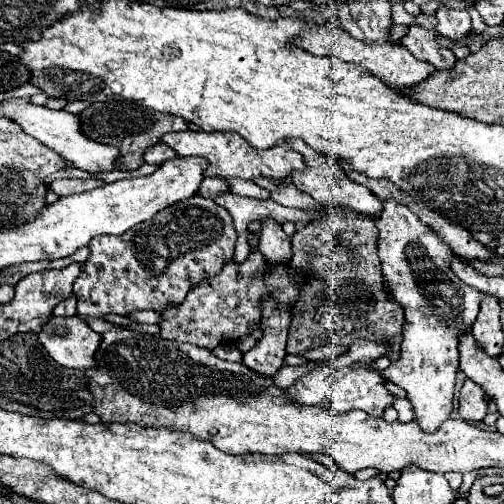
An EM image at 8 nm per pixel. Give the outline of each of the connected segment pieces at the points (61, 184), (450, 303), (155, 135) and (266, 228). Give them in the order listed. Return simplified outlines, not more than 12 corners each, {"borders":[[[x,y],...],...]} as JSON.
{"borders":[[[57,179],[49,187],[57,195],[75,195],[105,185],[101,179]],[[405,205],[375,217],[401,359],[377,371],[421,429],[453,409],[459,337],[483,298]],[[129,101],[93,103],[83,133],[121,149],[117,169],[133,171],[171,131],[193,129],[177,115]],[[273,219],[263,221],[259,251],[267,263],[289,263],[291,237]]]}

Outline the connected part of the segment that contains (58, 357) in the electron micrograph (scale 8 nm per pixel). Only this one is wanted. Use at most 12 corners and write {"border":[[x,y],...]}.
{"border":[[51,317],[39,343],[63,367],[93,369],[101,335]]}

